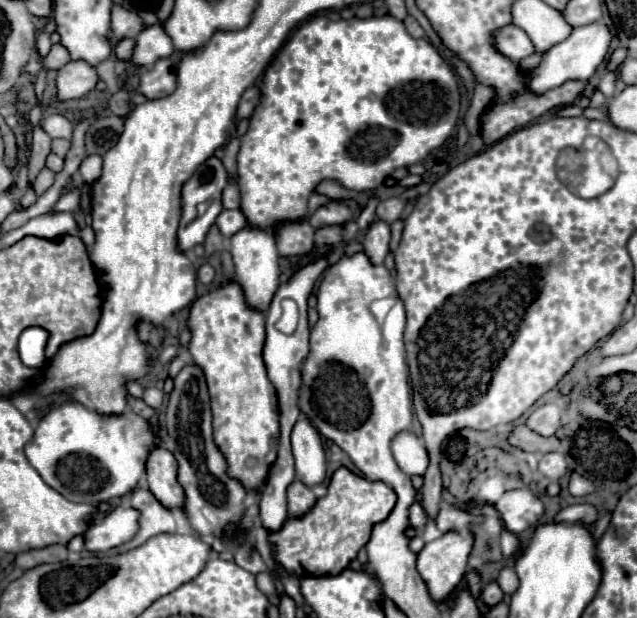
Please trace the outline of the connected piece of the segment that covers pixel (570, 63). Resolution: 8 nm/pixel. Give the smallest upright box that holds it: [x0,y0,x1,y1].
[529,22,611,94]

